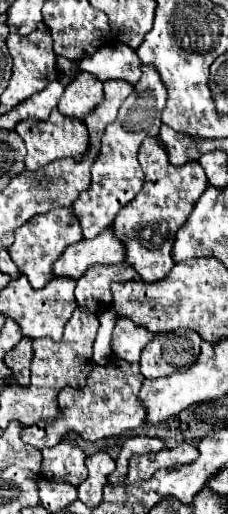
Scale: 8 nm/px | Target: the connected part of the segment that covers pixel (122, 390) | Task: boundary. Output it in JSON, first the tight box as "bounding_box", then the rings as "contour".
{"bounding_box":[23,357,147,449],"contour":[[[115,357],[115,361],[107,363],[105,367],[95,365],[95,369],[87,379],[87,385],[81,389],[63,387],[59,391],[59,407],[63,409],[61,419],[55,419],[41,429],[25,429],[23,439],[35,445],[37,449],[43,449],[55,445],[67,431],[75,431],[89,441],[97,441],[103,437],[115,437],[127,429],[135,429],[143,425],[147,417],[147,409],[139,401],[139,389],[145,377],[139,371],[139,363],[129,365],[127,361]]]}

